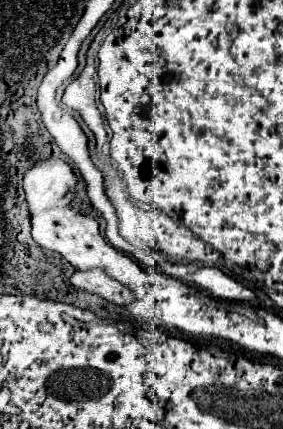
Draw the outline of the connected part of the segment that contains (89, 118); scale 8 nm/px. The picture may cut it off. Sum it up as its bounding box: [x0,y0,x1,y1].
[62,58,106,148]

